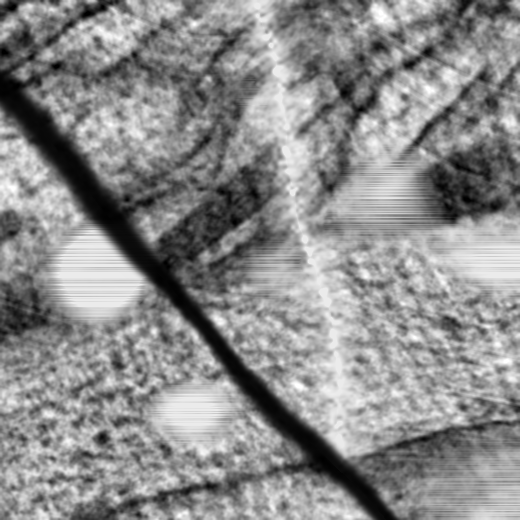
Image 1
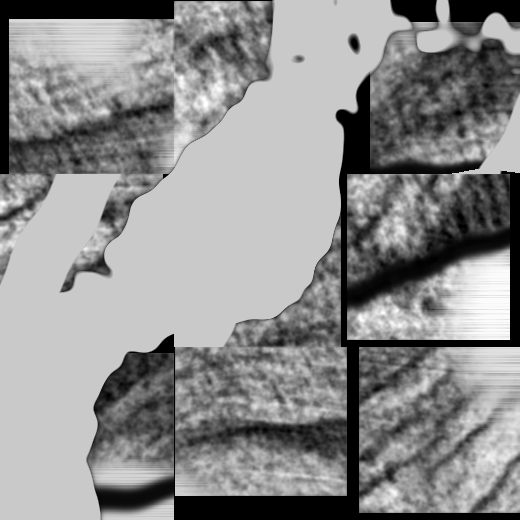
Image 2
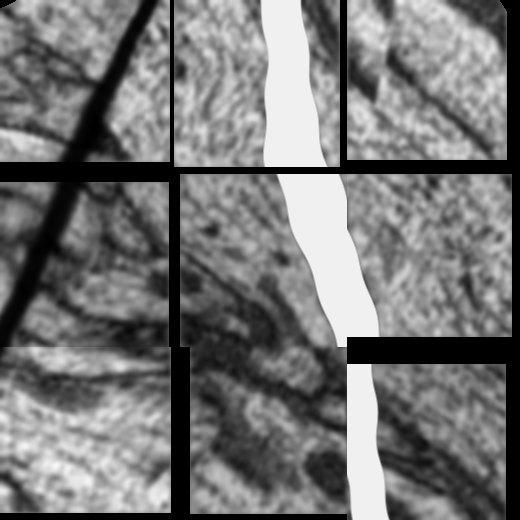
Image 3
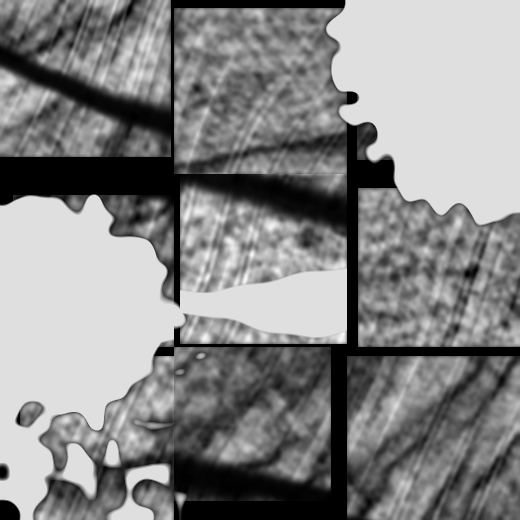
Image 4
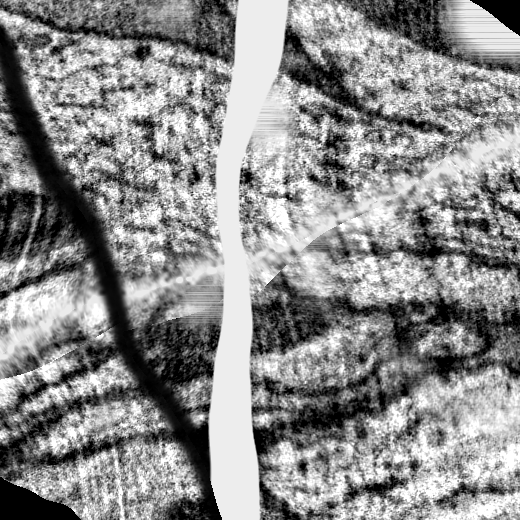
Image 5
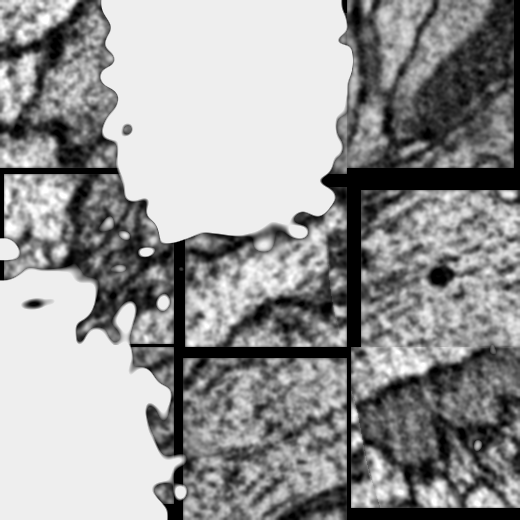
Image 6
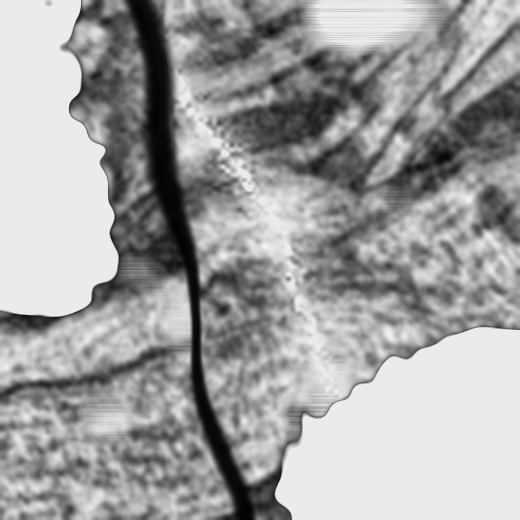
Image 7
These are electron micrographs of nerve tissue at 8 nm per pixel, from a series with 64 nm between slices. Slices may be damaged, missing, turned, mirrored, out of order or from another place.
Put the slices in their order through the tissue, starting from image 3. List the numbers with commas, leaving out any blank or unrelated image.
3, 4, 1, 5, 2, 6, 7

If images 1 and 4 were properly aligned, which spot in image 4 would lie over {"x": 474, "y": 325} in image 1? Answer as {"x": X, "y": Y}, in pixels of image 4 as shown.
{"x": 330, "y": 236}

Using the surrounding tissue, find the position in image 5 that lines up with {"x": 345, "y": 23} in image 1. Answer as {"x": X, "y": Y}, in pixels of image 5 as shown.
{"x": 89, "y": 368}

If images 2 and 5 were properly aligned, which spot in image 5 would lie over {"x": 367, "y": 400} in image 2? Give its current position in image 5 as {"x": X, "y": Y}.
{"x": 109, "y": 389}

